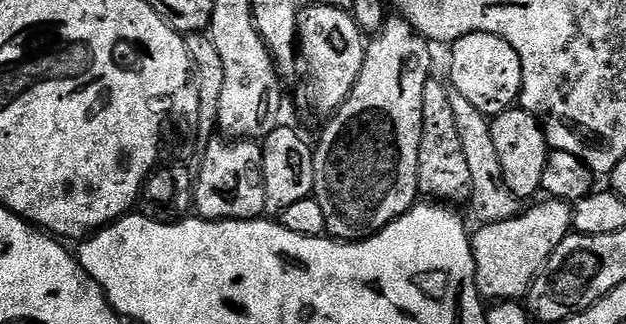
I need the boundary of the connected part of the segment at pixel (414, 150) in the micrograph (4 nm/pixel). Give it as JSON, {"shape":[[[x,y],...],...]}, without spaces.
{"shape":[[[394,16],[387,21],[386,25],[369,39],[366,46],[366,59],[360,68],[360,76],[352,88],[352,92],[344,100],[344,104],[334,111],[330,122],[322,130],[322,139],[314,151],[314,192],[312,197],[322,213],[322,222],[326,225],[326,234],[340,242],[361,242],[364,238],[370,238],[373,234],[379,234],[388,224],[392,224],[400,216],[407,214],[419,201],[420,191],[418,189],[418,161],[420,160],[420,148],[424,141],[422,136],[422,105],[424,104],[424,88],[430,74],[430,50],[425,38],[418,31],[410,27],[409,22],[401,16]]]}

